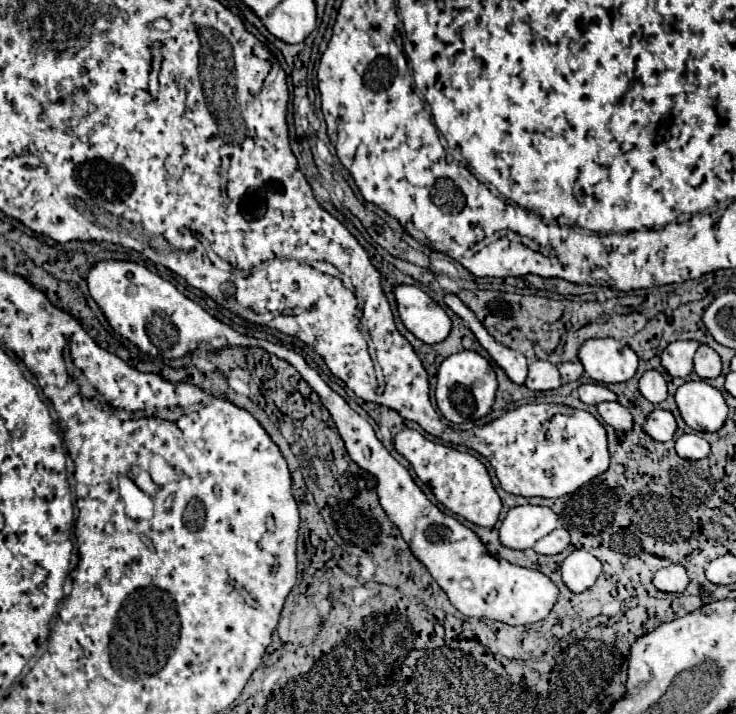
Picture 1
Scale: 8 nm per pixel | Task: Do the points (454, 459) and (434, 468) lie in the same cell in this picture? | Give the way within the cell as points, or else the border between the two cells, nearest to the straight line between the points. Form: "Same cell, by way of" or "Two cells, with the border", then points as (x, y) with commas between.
Same cell, by way of (447, 470)

